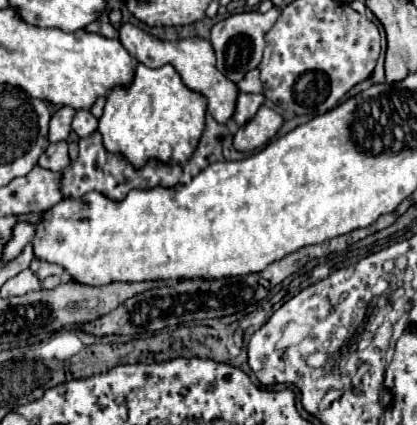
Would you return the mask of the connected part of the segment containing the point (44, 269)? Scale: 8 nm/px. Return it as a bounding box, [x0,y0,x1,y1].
[31,259,65,279]

